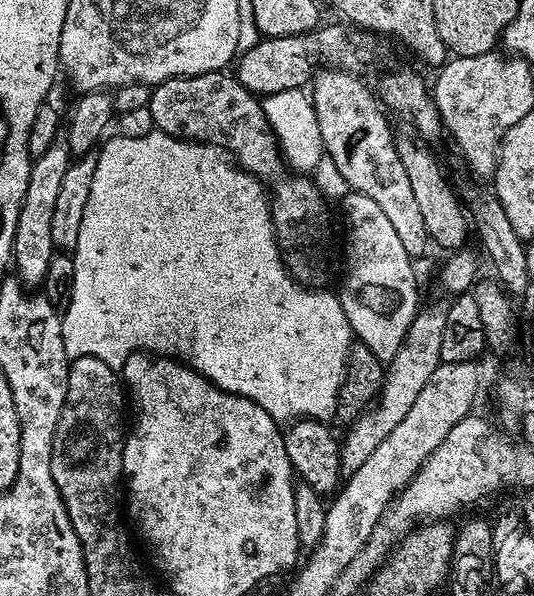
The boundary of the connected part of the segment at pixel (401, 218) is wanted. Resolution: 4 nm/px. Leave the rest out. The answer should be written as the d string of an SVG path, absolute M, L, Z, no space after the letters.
M334 68L320 69L314 75L309 93L321 128L323 148L336 172L351 185L350 189L356 194L369 196L369 200L385 212L407 255L412 260L419 260L429 247L425 216L421 216L417 208L409 175L395 147L396 131L391 131L388 115L372 87L370 90L359 78L362 77L358 73Z

